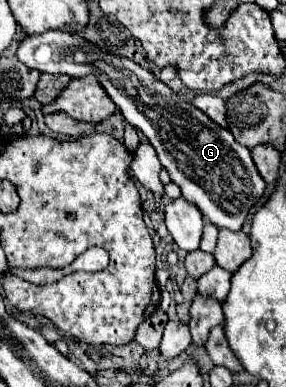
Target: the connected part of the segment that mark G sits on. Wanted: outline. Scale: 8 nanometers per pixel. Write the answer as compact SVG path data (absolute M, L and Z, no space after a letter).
M57 30L27 36L19 44L17 58L39 72L69 74L71 78L95 74L125 120L143 132L157 150L163 168L181 188L183 198L193 202L217 228L241 230L249 210L265 192L265 180L253 164L251 150L241 146L227 128L219 128L199 108L173 94L167 84L157 80L147 68L123 56L115 58L107 52L89 52L87 42L79 36Z

